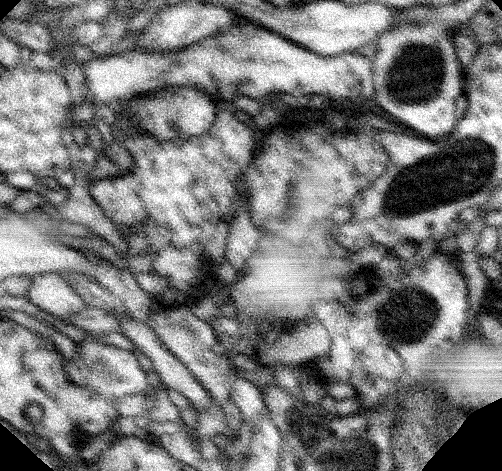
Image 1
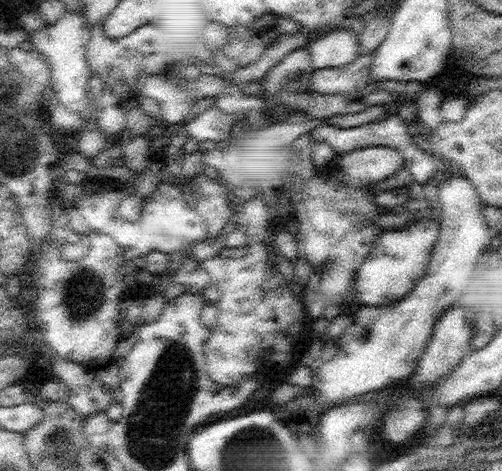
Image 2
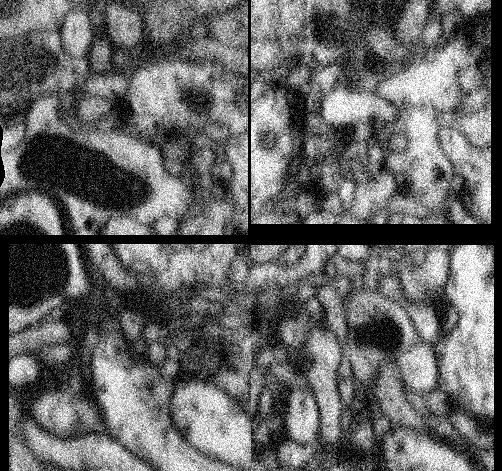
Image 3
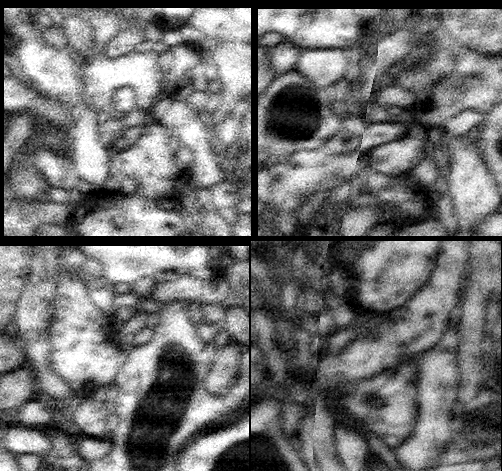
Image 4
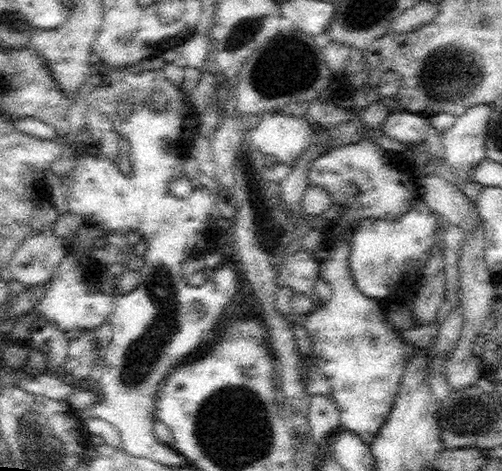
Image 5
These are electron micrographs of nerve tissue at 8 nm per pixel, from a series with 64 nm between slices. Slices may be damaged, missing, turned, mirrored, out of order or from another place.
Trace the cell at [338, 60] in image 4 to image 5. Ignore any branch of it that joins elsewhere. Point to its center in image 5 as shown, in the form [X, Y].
[314, 16]

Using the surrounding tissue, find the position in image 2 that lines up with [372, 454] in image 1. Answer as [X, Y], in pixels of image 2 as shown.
[9, 174]

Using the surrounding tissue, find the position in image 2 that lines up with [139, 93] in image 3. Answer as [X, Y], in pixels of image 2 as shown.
[80, 351]

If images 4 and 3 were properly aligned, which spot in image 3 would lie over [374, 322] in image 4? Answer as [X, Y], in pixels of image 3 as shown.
[155, 398]

